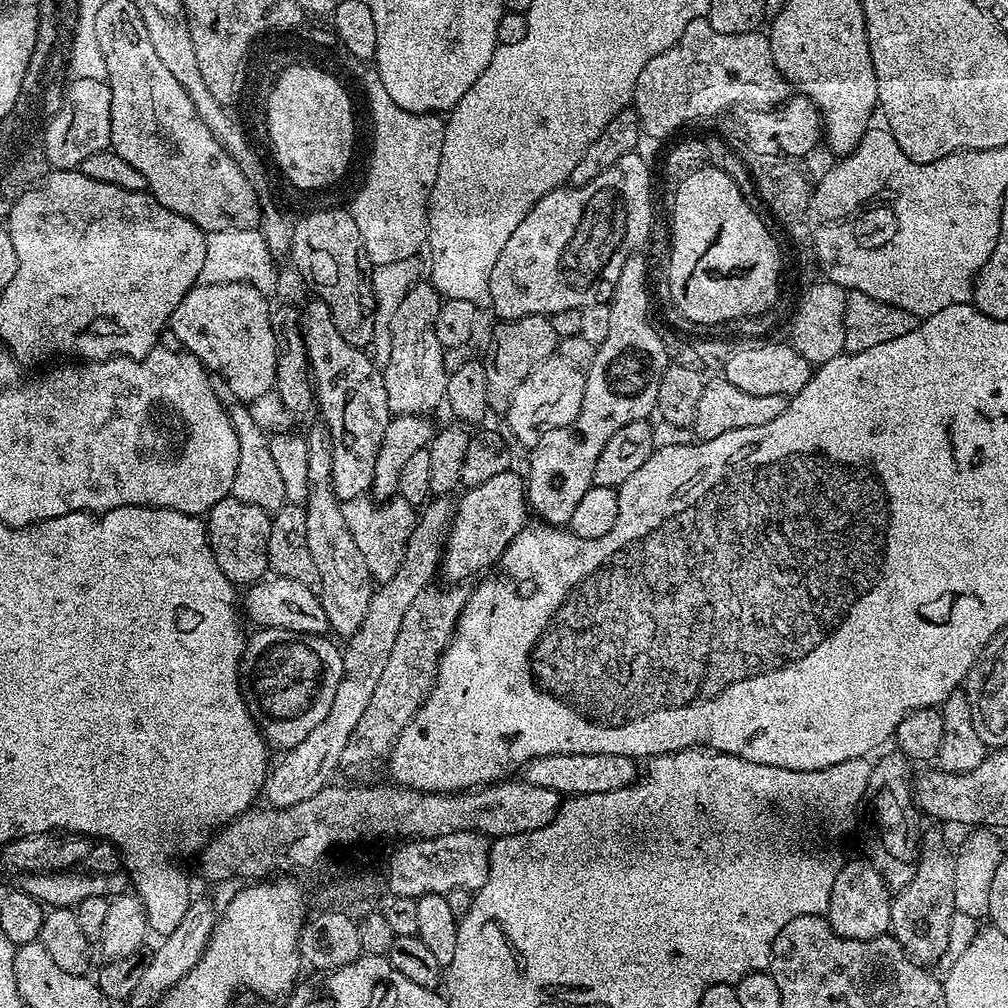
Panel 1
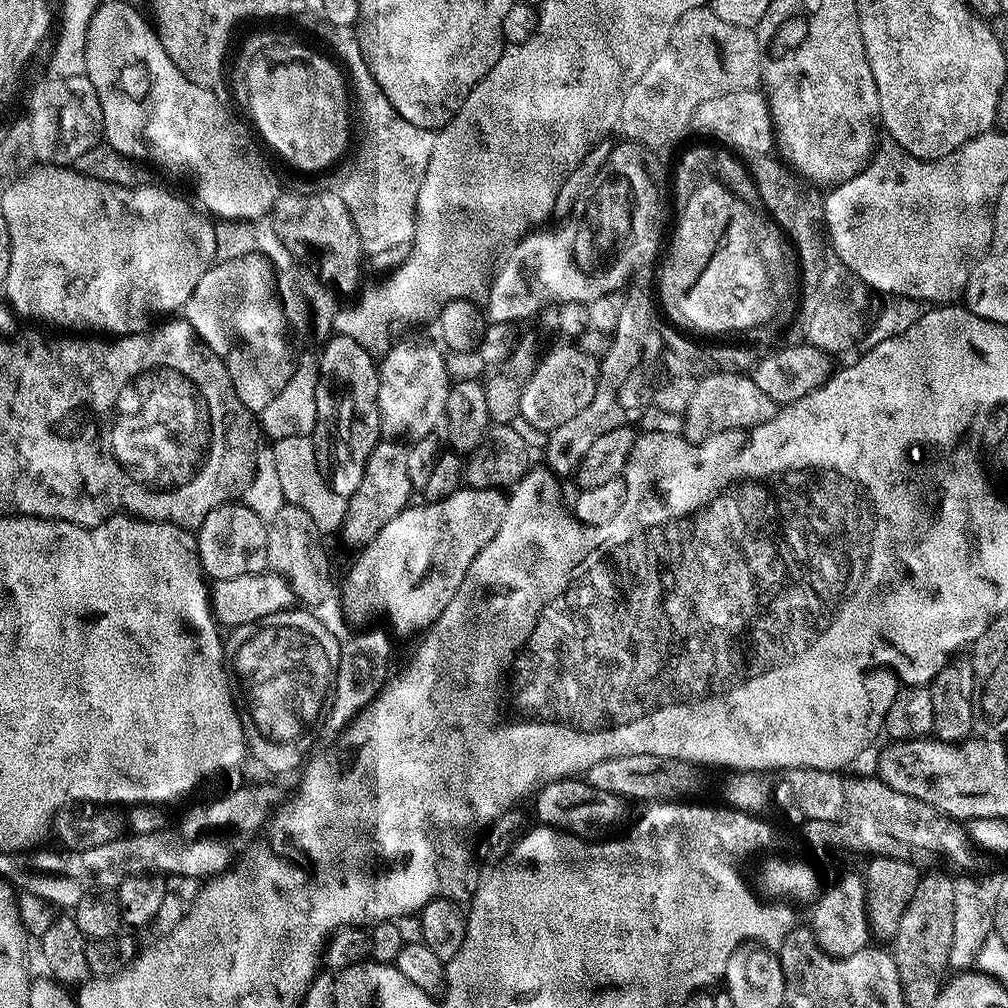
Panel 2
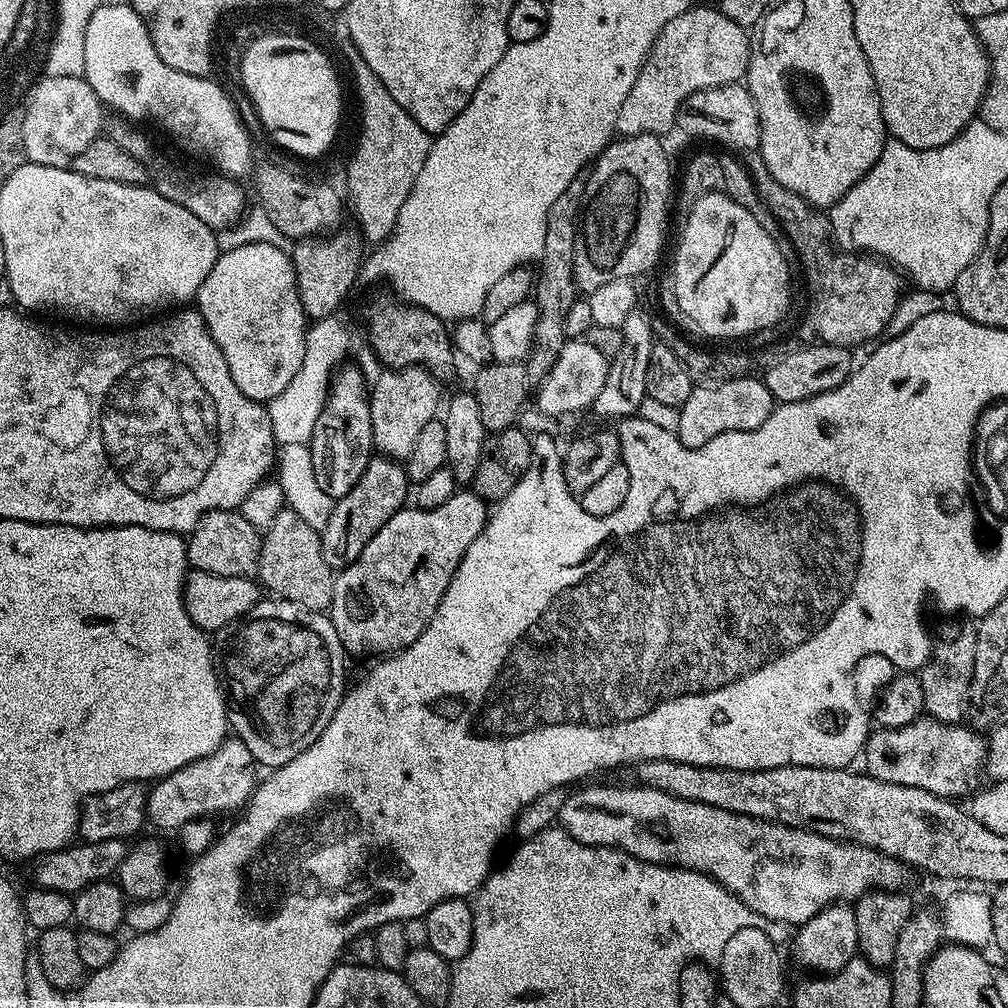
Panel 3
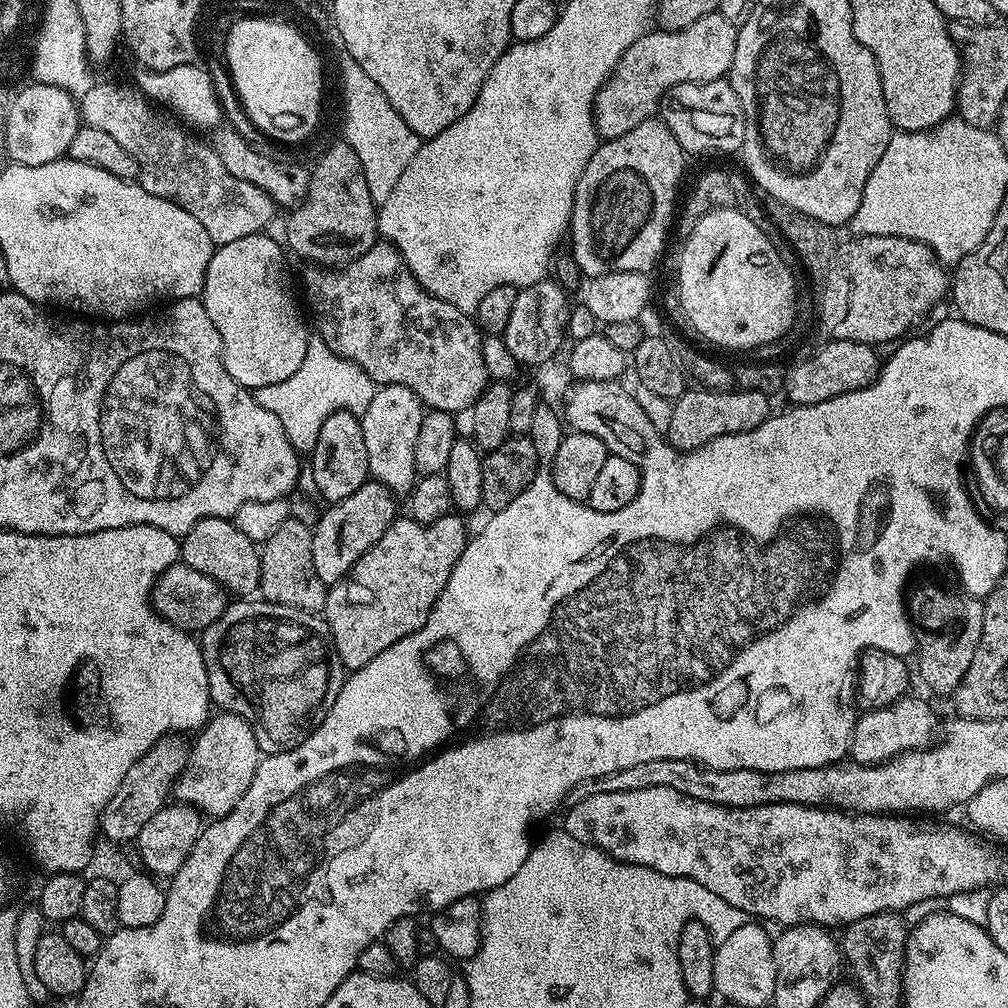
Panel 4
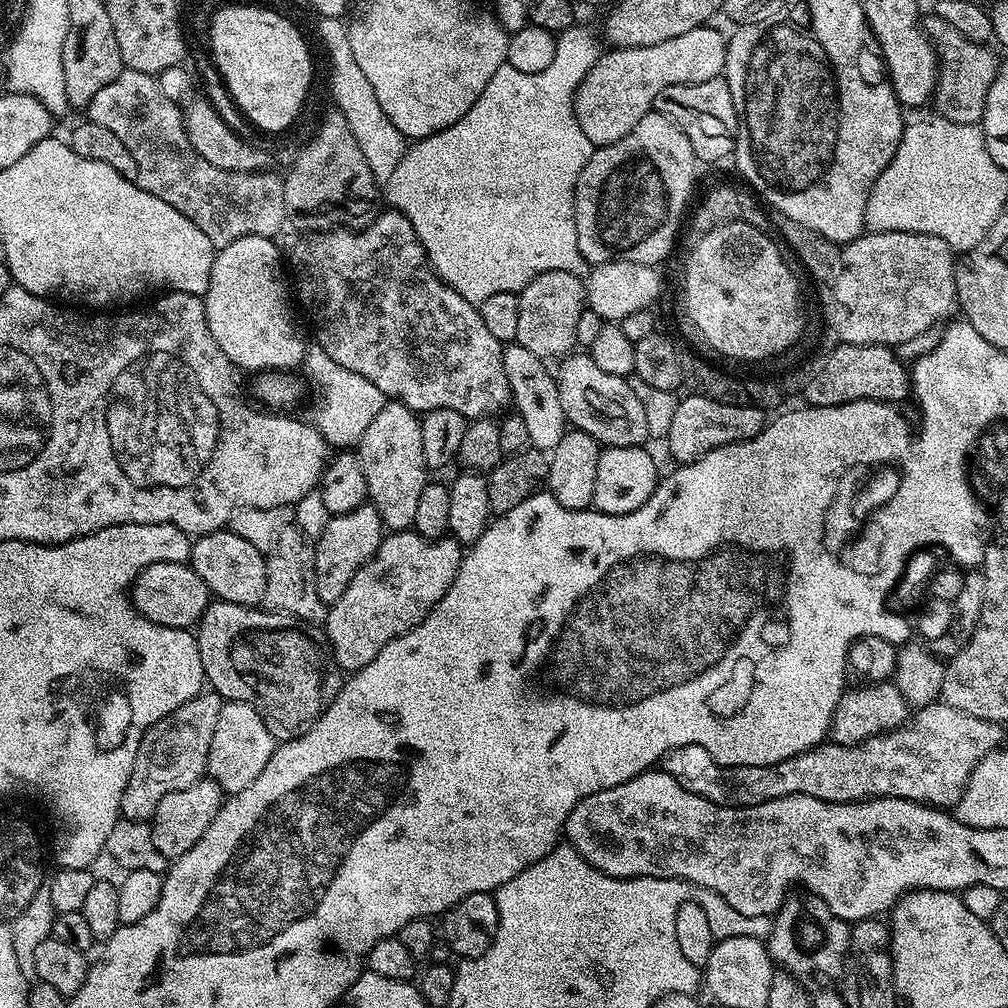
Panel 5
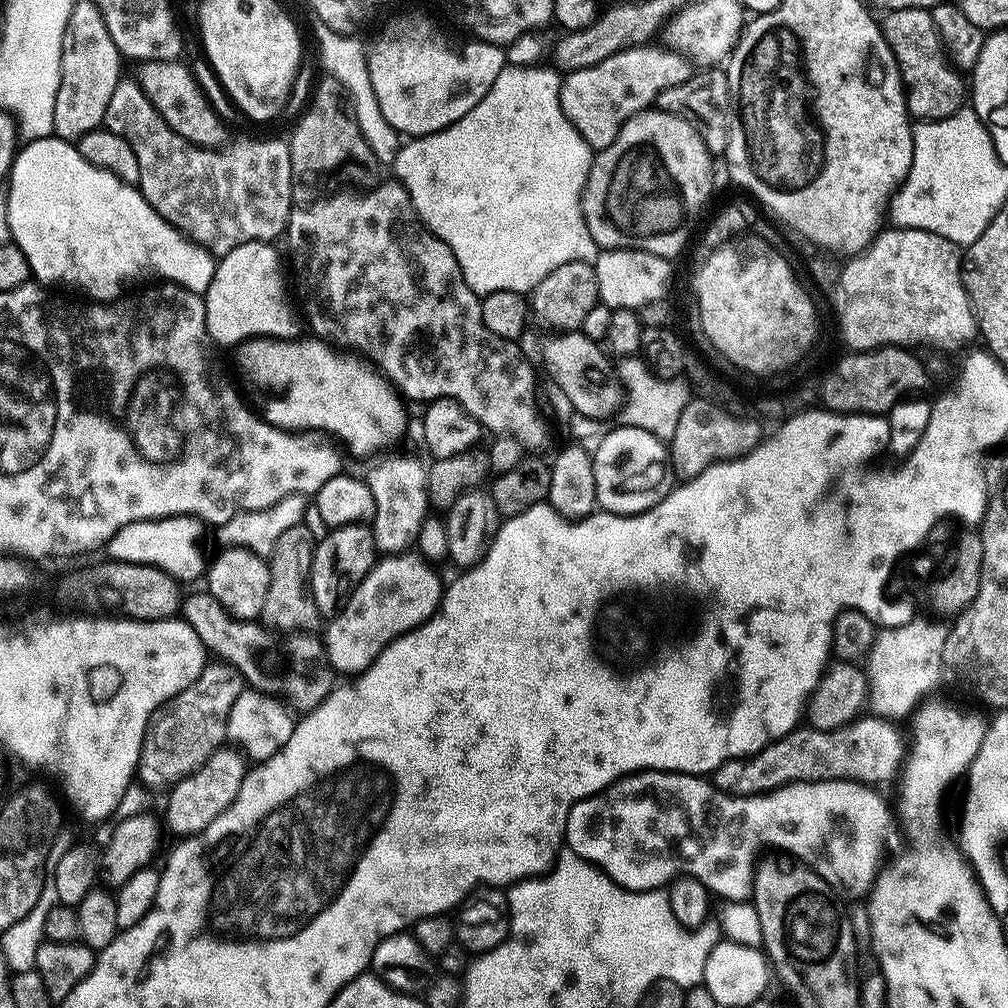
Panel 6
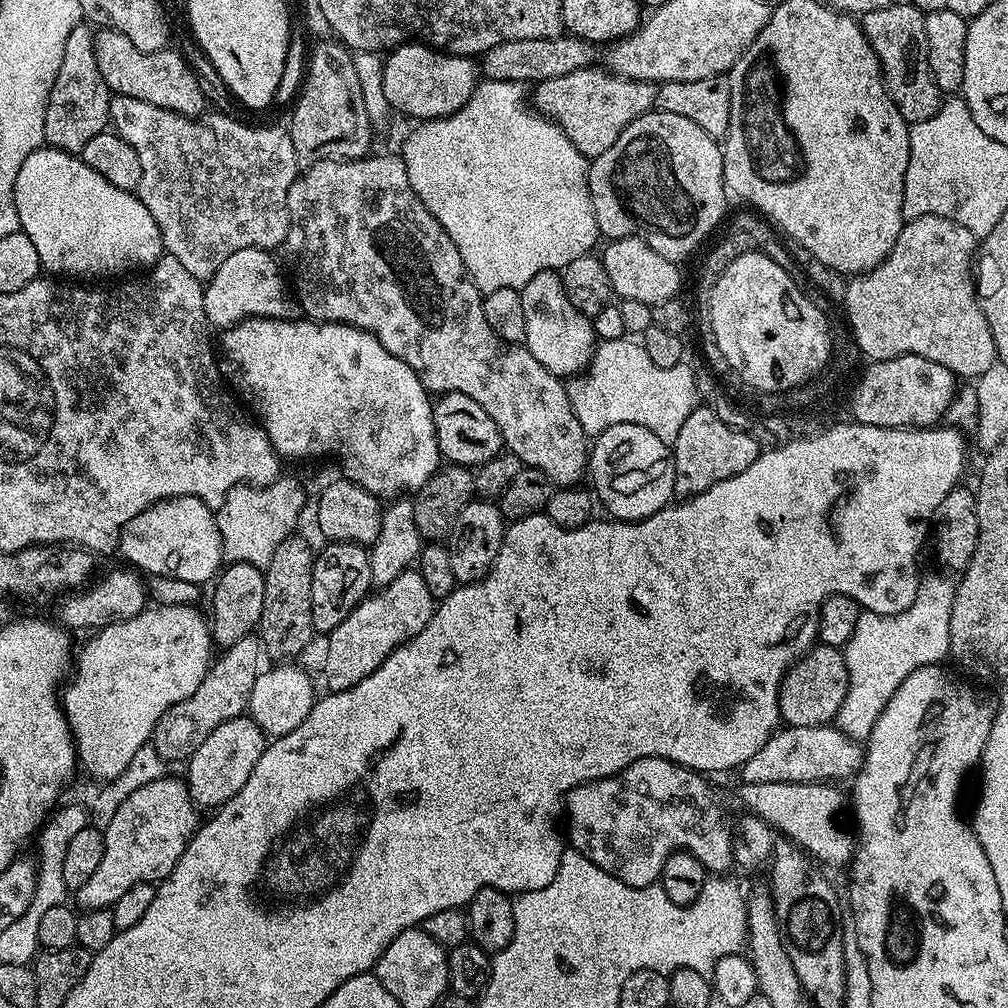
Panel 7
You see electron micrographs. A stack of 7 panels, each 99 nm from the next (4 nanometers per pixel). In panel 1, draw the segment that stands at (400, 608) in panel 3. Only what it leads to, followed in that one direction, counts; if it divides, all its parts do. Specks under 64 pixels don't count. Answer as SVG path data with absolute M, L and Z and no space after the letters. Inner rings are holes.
M516 470L497 474L495 478L482 482L482 486L474 486L463 494L460 504L458 500L455 505L452 528L444 541L442 576L444 572L448 582L464 582L467 576L479 577L487 573L530 520L526 480Z

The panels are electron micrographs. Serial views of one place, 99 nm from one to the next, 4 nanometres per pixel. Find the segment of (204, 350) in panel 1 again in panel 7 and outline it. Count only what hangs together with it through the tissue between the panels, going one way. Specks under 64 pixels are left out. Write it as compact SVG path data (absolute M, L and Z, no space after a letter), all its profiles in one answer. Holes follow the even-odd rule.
M247 248L230 254L230 258L218 266L204 290L204 313L208 315L208 323L213 329L231 328L233 324L253 320L255 316L271 320L294 320L301 315L300 301L286 276L284 281L272 256L275 255L263 248Z

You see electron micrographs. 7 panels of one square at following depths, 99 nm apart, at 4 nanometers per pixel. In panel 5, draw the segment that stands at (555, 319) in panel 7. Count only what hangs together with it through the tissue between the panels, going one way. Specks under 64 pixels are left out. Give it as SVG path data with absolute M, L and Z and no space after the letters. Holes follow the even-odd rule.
M586 352L565 357L561 363L563 364L556 377L565 421L573 429L590 434L602 446L624 446L624 440L620 440L620 400L632 400L628 392L634 386L623 376L601 370Z

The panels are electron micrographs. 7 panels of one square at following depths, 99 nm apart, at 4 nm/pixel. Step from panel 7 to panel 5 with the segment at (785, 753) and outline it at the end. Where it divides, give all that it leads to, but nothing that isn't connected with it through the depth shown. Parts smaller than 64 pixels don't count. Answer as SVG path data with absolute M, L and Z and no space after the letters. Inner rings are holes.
M933 702L917 707L907 723L895 728L893 732L883 732L881 736L875 736L854 746L825 742L782 762L762 766L738 766L718 764L702 746L687 744L665 754L659 760L658 768L659 771L670 774L670 778L674 778L682 786L686 786L690 794L698 794L718 806L731 808L749 808L762 802L770 802L774 798L787 796L809 796L843 804L851 804L854 800L871 800L874 796L893 796L917 800L920 804L948 810L959 804L964 788L978 762L982 762L986 754L995 752L1005 743L1004 732L1006 728L1003 724L962 714L962 710L954 710L954 706L943 702Z

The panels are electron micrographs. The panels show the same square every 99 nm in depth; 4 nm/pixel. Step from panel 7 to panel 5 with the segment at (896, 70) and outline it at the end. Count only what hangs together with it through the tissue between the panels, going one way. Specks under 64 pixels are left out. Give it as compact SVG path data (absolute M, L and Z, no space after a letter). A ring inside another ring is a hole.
M928 14L923 17L922 23L938 57L938 75L934 93L935 111L950 122L979 125L984 119L986 94L990 94L990 86L1002 63L1001 57L996 57L988 44L970 42L970 38L966 38L966 34L959 32L955 26L950 26L946 18Z

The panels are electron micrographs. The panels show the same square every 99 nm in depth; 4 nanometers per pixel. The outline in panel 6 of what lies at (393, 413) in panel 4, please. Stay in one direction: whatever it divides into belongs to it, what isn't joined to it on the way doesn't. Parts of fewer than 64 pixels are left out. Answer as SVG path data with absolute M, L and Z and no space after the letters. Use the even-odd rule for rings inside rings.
M392 456L389 460L376 458L366 473L366 479L370 486L370 494L374 494L374 518L370 521L372 537L377 549L384 554L407 552L415 545L418 538L418 530L422 530L422 522L430 515L428 502L428 469L425 461L420 461L416 456Z

